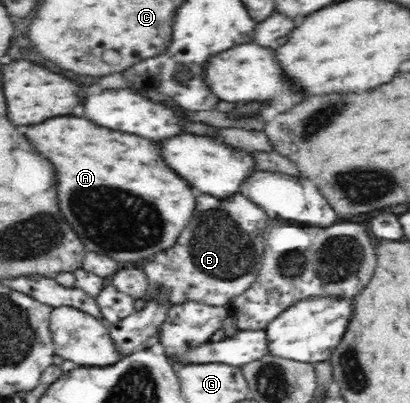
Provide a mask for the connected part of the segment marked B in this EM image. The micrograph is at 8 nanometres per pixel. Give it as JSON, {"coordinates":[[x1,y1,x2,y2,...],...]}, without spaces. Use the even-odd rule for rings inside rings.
{"coordinates":[[194,192,192,218,182,229,174,244,150,256,150,261,142,266,145,280,142,298,150,305,178,306,188,301,210,306,223,306,236,296,241,295,257,279,265,249,265,230,269,225,268,213,241,193,228,197,214,197]]}

